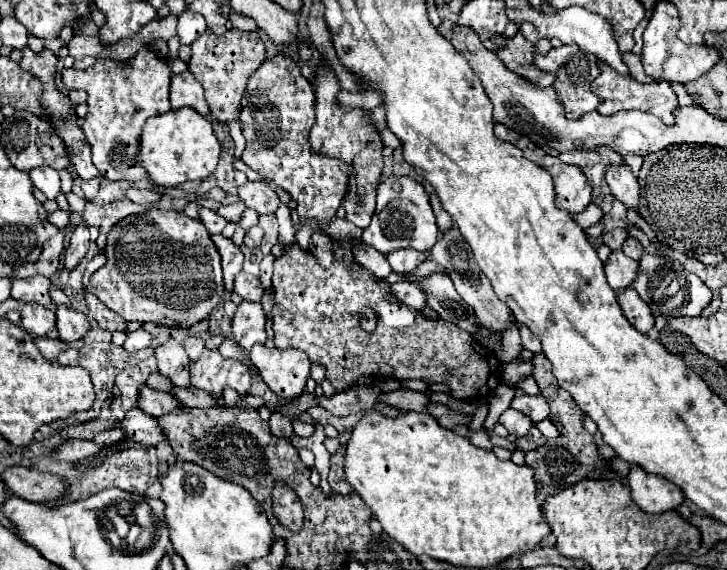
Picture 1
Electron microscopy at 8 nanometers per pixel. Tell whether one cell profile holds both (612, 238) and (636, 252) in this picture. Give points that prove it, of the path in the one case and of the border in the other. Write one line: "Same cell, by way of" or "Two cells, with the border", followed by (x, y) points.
Two cells, with the border (621, 249), (623, 241), (626, 240), (626, 237), (628, 237), (629, 235)

